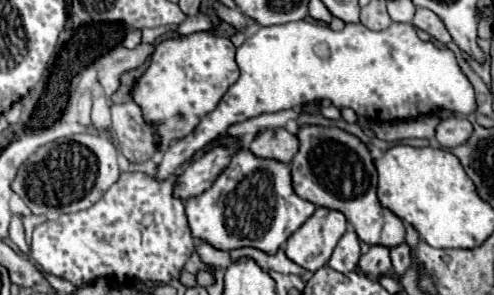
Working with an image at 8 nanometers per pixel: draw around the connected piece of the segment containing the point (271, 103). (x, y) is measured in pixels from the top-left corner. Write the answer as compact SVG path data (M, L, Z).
M293 21L293 23L285 23L285 25L273 25L273 27L259 27L259 31L251 37L245 39L245 43L237 49L237 65L239 65L239 79L237 83L233 83L229 87L229 91L223 95L223 99L219 101L219 105L215 107L215 111L211 111L209 115L205 115L201 119L201 123L195 127L195 131L183 139L179 139L177 143L173 143L165 155L163 155L163 161L159 163L159 173L157 173L157 179L161 177L169 177L173 175L187 159L191 159L193 153L197 153L199 149L203 149L209 141L213 141L215 137L219 137L221 133L225 133L225 129L233 123L239 123L239 121L245 121L245 119L251 119L251 117L257 117L261 113L275 113L275 111L283 111L283 109L293 109L293 107L299 107L299 105L307 105L307 103L315 103L315 101L321 101L321 99L329 99L335 107L343 109L343 107L351 107L357 115L363 115L363 117L369 117L369 119L381 119L381 121L403 121L403 119L415 119L419 115L429 115L437 109L445 109L445 111L451 111L451 113L463 113L463 115L469 115L469 113L475 113L477 109L477 103L475 103L475 91L473 91L473 85L469 83L469 79L465 77L465 73L461 71L457 59L455 59L455 53L447 47L437 47L433 41L421 41L417 37L417 31L411 23L391 23L389 29L383 29L383 31L371 31L371 29L365 29L361 23L349 23L345 25L345 29L341 31L331 31L329 25L323 25L323 23L309 23L309 21Z

